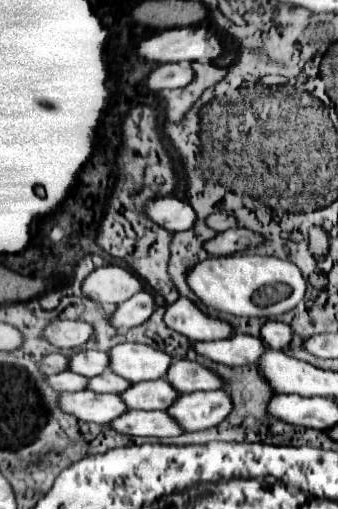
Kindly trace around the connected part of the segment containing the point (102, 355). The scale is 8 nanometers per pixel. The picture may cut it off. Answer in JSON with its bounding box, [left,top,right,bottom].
[69,350,109,378]

